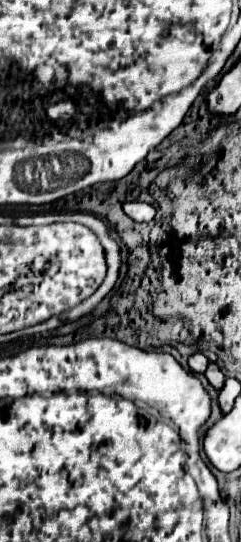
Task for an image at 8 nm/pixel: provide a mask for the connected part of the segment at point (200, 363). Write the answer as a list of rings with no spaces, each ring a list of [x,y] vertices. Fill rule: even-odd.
[[[197,352],[197,354],[193,354],[193,356],[189,358],[189,366],[191,366],[193,372],[203,374],[203,372],[207,370],[207,364],[209,364],[209,360],[207,360],[207,356],[201,354],[201,352]]]

